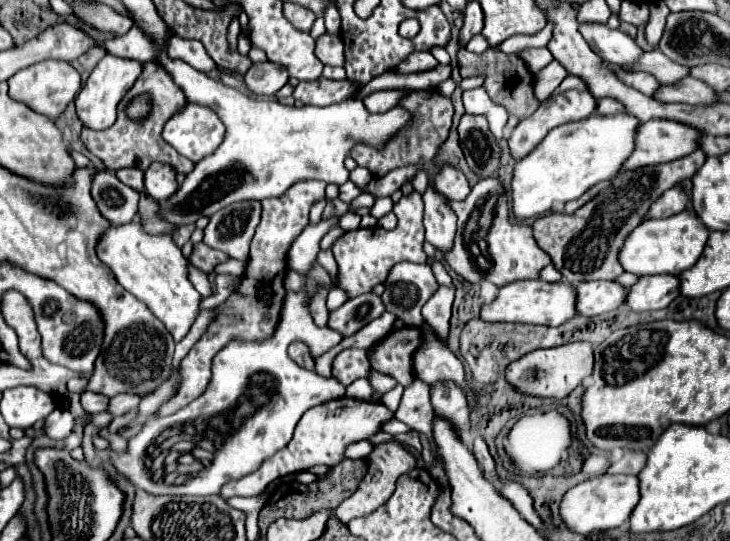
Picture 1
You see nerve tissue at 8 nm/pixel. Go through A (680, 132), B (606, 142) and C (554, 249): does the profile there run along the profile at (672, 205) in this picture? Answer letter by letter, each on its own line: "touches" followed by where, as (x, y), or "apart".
A: apart
B: apart
C: touches (657, 199)

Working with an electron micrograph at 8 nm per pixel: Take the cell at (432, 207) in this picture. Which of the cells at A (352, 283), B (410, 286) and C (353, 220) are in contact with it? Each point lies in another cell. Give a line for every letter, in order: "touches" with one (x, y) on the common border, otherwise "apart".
A: touches (422, 217)
B: apart
C: apart

